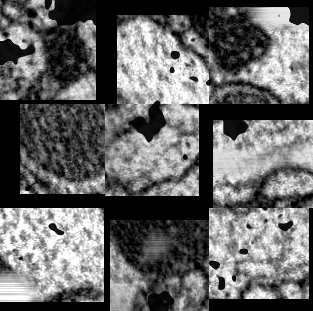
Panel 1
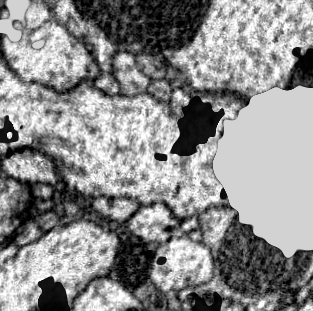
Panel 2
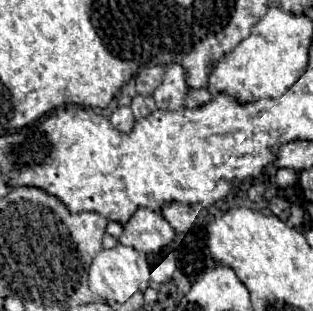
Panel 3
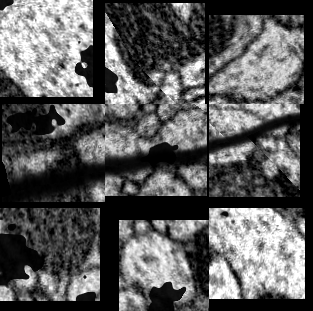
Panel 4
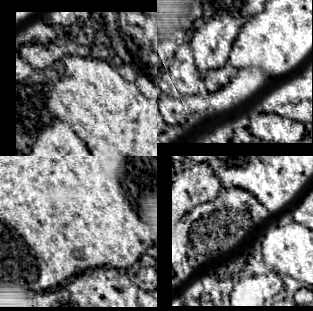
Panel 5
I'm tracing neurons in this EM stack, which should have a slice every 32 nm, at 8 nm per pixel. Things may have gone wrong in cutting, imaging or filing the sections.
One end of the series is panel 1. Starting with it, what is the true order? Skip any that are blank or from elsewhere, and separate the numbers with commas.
1, 2, 3, 4, 5

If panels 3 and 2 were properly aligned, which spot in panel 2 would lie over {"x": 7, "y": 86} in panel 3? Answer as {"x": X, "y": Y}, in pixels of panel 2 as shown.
{"x": 290, "y": 79}

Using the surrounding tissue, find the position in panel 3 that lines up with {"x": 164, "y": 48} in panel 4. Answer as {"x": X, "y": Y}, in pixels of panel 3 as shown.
{"x": 163, "y": 38}

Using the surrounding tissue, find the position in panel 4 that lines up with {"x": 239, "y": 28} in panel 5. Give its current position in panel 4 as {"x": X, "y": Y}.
{"x": 218, "y": 69}

